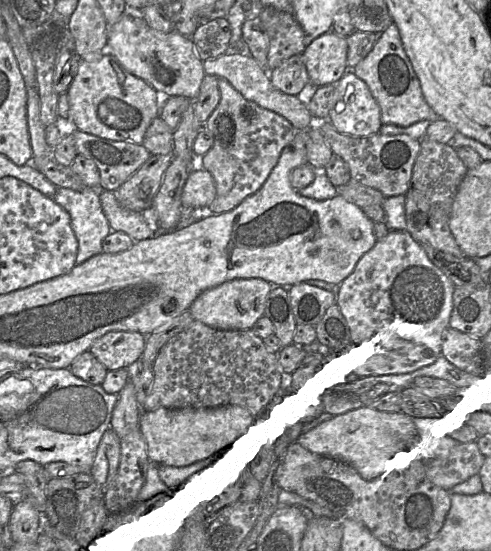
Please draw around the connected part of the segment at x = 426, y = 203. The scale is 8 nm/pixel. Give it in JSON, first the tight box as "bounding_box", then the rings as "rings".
{"bounding_box":[406,137,468,258],"rings":[[[426,137],[420,141],[421,150],[413,167],[411,188],[406,194],[406,230],[421,245],[429,245],[457,258],[466,258],[451,233],[449,221],[453,202],[468,169],[449,144]]]}

